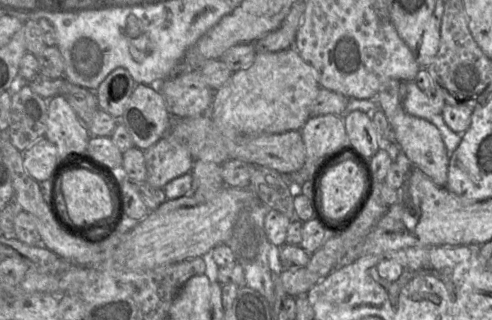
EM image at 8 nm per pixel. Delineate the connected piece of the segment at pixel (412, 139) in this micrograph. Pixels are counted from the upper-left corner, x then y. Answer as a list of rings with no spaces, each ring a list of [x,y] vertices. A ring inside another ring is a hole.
[[[403,81],[390,82],[376,95],[376,102],[388,119],[389,126],[395,131],[396,143],[411,161],[413,167],[422,170],[436,185],[446,187],[450,156],[441,133],[430,121],[410,115],[404,110],[400,99],[400,83]]]

